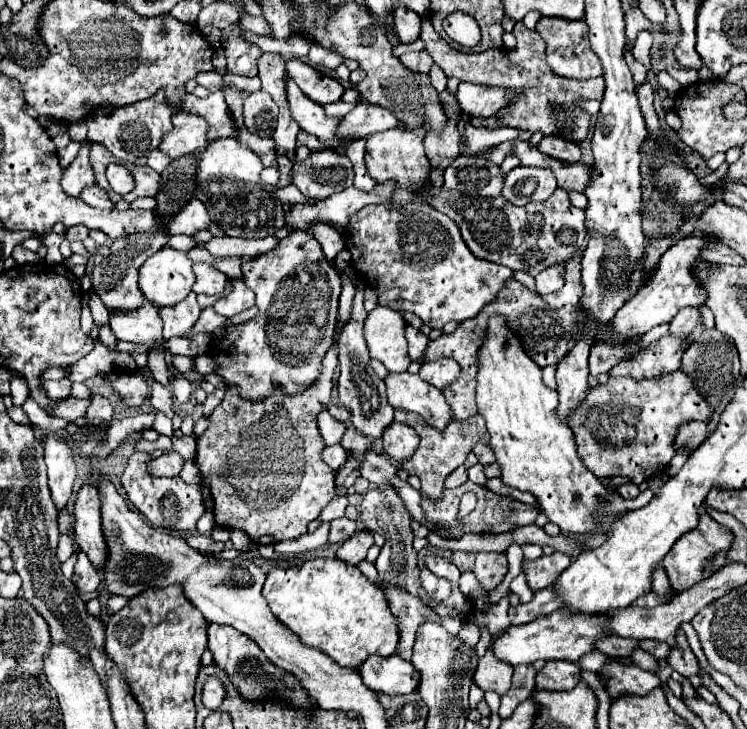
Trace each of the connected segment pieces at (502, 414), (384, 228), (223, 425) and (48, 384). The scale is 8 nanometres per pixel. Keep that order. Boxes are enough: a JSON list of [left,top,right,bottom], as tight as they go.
[[477,317,653,533],[341,203,515,329],[195,269,357,543],[43,379,73,397]]

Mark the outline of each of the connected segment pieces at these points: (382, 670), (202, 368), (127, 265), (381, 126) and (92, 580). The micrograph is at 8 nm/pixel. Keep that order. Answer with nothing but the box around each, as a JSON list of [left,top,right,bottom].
[[359,655,419,695],[195,353,217,375],[91,233,167,311],[337,103,395,137],[71,551,101,593]]

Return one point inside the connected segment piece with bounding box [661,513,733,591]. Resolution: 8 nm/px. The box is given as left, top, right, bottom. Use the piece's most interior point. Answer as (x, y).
(698, 550)

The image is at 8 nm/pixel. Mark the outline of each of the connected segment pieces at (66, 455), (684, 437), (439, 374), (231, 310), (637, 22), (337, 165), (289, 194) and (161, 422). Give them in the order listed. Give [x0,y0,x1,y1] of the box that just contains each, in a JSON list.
[[45,433,75,509],[675,421,709,455],[419,357,461,389],[213,281,255,317],[624,5,657,45],[293,151,353,199],[277,185,315,203],[153,411,173,435]]

